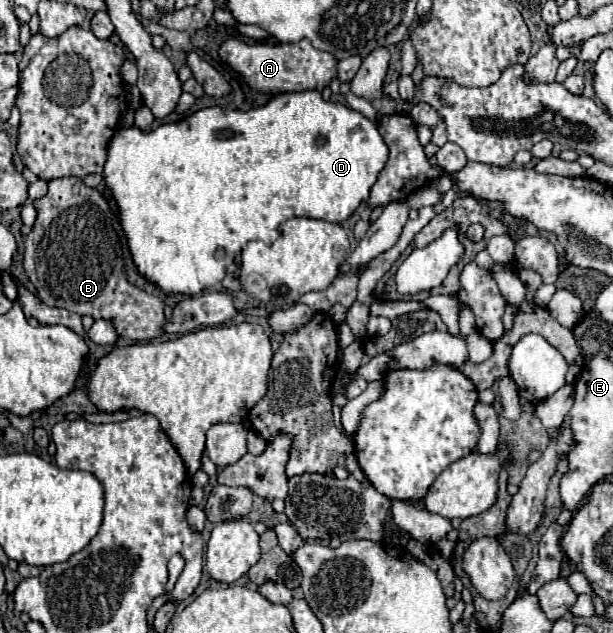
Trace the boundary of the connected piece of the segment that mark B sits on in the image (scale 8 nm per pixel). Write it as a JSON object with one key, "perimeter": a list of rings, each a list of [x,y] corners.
{"perimeter":[[[60,177],[50,181],[50,189],[42,199],[32,201],[38,217],[30,235],[24,237],[24,271],[28,281],[34,283],[38,297],[48,307],[62,307],[78,315],[90,315],[94,319],[106,319],[114,325],[116,333],[124,339],[150,341],[164,333],[164,301],[158,295],[150,295],[136,285],[128,283],[124,273],[122,243],[116,229],[116,215],[108,201],[96,189],[82,183],[80,177]]]}

